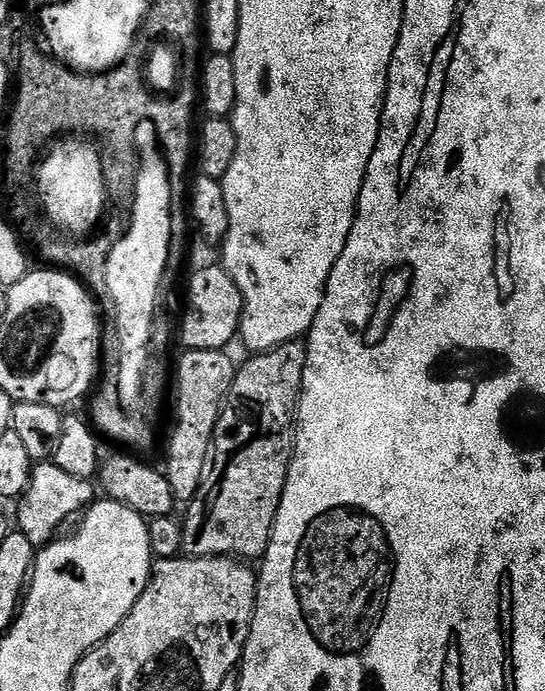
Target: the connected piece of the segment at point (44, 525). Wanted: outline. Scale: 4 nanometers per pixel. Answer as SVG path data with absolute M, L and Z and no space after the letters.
M40 462L32 469L32 484L19 497L20 509L14 512L15 519L20 519L19 531L30 538L30 542L37 546L43 546L57 535L56 527L63 520L68 520L72 515L83 513L97 499L98 493L92 489L92 480L74 478L74 474L66 474L62 466L54 462Z

